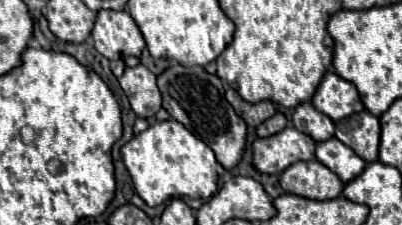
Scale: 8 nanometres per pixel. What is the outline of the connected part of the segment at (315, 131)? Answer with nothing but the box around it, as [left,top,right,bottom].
[291,103,335,143]

